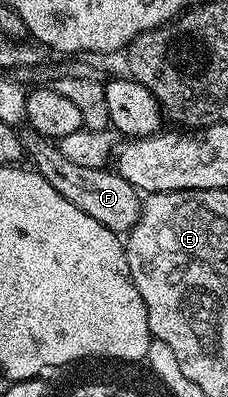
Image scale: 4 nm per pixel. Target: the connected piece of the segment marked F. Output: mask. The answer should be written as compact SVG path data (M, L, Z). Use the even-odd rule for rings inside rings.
M27 124L16 128L16 137L18 142L22 143L25 155L30 160L32 158L33 169L46 178L50 186L58 191L58 194L77 206L78 210L89 214L90 218L94 218L96 222L102 223L107 229L117 234L126 234L136 224L140 216L141 195L118 172L105 167L75 165L65 158L55 141L39 134L38 130L34 130Z

